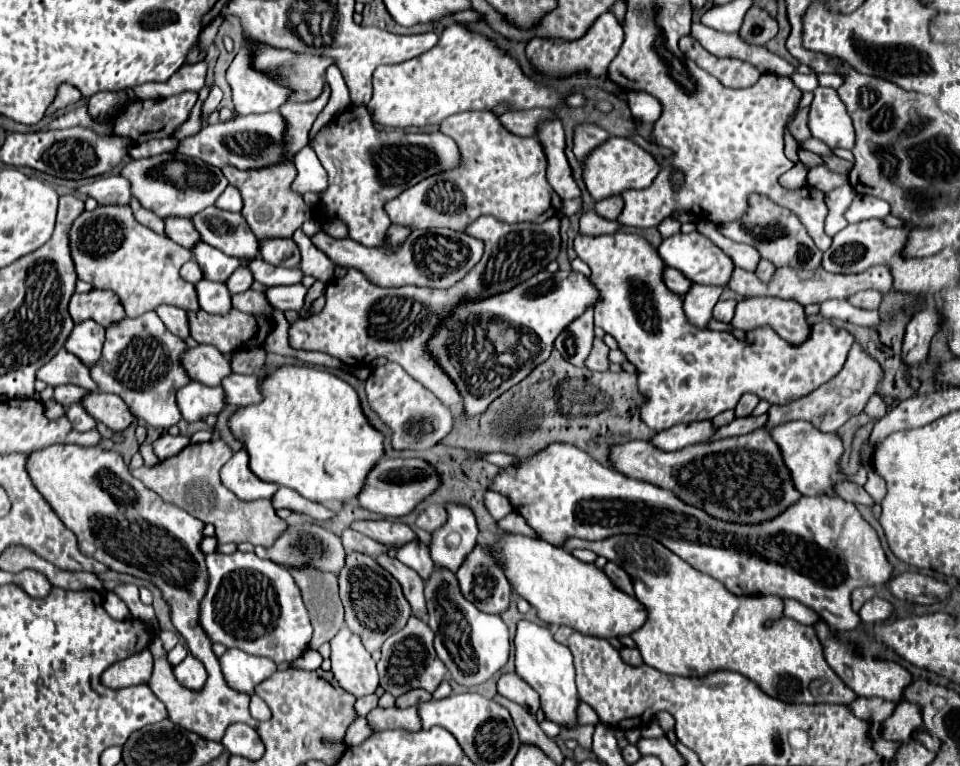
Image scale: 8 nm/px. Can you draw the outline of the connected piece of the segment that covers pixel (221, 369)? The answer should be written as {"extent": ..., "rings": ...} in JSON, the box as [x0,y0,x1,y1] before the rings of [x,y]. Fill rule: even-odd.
{"extent":[180,345,232,387],"rings":[[[198,345],[194,349],[186,349],[180,355],[180,363],[190,379],[210,387],[220,385],[220,381],[232,373],[228,357],[224,357],[216,347],[210,345]]]}

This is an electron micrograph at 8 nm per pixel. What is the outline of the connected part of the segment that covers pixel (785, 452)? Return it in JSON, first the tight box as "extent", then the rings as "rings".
{"extent":[770,421,848,495],"rings":[[[790,421],[770,429],[770,437],[778,443],[782,451],[782,461],[786,463],[790,477],[794,479],[794,487],[802,495],[834,495],[834,483],[838,479],[848,479],[838,469],[838,459],[842,455],[842,441],[834,433],[822,433],[812,423],[806,421]]]}

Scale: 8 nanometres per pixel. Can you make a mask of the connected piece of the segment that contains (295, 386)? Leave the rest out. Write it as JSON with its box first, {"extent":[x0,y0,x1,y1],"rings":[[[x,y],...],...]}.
{"extent":[228,365,384,501],"rings":[[[304,365],[270,369],[260,379],[262,401],[230,415],[228,427],[250,457],[250,471],[316,501],[354,499],[374,463],[384,455],[382,435],[370,427],[356,391],[336,375]]]}

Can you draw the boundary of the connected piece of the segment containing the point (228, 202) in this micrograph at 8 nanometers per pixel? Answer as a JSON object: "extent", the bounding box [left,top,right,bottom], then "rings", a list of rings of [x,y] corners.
{"extent":[216,187,242,211],"rings":[[[226,187],[226,191],[218,197],[216,207],[228,209],[228,211],[240,211],[242,209],[242,197],[236,187]]]}

